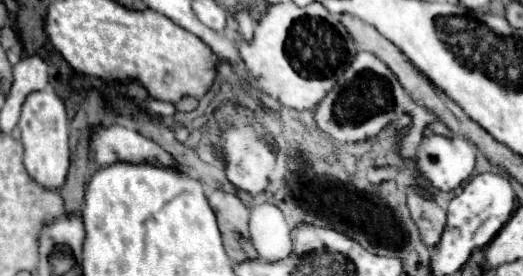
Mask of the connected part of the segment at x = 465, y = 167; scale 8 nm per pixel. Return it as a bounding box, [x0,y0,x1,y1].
[414,135,476,191]

